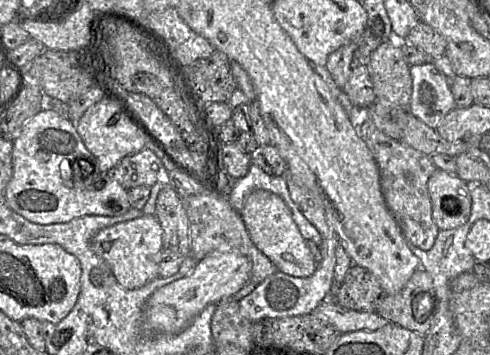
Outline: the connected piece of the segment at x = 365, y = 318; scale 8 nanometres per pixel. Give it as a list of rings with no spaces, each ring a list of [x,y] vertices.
[[[334,296],[327,297],[312,312],[332,323],[341,333],[378,330],[388,323],[387,319],[375,312],[360,312],[340,306]]]

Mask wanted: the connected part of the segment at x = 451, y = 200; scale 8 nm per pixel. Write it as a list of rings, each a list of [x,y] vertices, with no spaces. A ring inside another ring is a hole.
[[[436,169],[428,180],[432,217],[439,230],[450,230],[467,222],[471,212],[469,184],[456,174]]]

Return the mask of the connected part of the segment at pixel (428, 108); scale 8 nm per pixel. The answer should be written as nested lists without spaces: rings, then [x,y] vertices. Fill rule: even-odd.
[[[431,62],[410,66],[412,95],[410,112],[430,128],[436,129],[455,107],[450,85]]]

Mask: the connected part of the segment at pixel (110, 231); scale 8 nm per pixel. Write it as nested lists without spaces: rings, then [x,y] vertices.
[[[143,214],[98,231],[91,239],[91,249],[108,264],[120,286],[137,289],[159,277],[163,230],[155,215]]]

